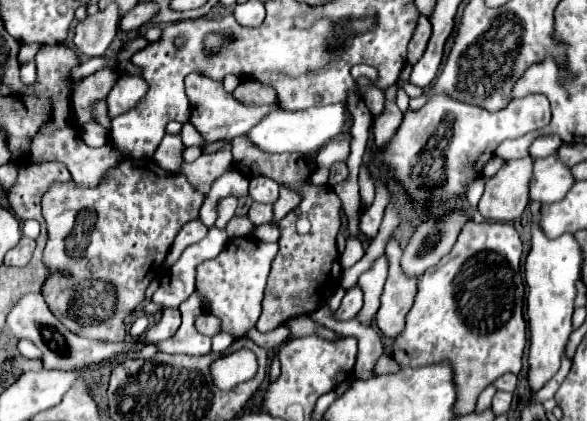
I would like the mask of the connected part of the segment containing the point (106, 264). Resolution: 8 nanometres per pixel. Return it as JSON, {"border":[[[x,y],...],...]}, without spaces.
{"border":[[[122,158],[110,172],[104,174],[98,188],[74,188],[74,182],[52,184],[42,198],[42,212],[48,226],[48,244],[44,264],[64,274],[54,274],[46,280],[42,296],[52,314],[76,336],[104,342],[122,342],[126,336],[124,318],[144,302],[144,290],[150,280],[162,270],[162,262],[180,232],[182,224],[196,220],[204,202],[204,194],[196,192],[184,176],[168,172],[154,158],[130,160]]]}

